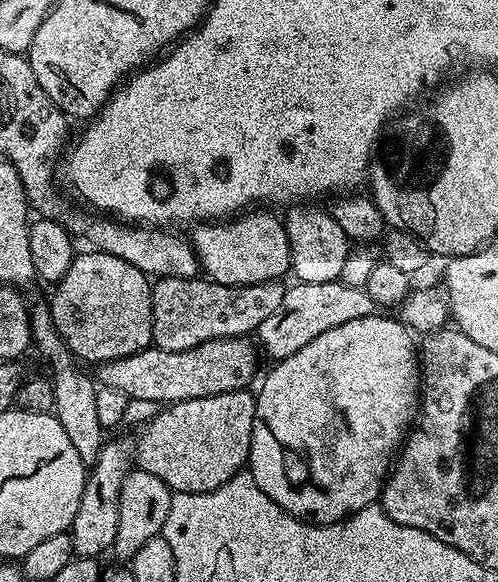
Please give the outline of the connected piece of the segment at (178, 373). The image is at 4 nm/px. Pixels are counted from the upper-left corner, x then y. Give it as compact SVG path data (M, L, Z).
M246 336L217 338L184 352L168 352L151 345L132 356L101 363L97 367L96 378L108 388L120 388L120 392L124 392L135 403L173 404L247 389L258 370L258 358L259 347Z

